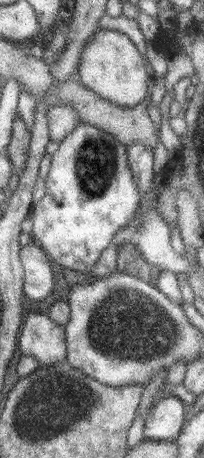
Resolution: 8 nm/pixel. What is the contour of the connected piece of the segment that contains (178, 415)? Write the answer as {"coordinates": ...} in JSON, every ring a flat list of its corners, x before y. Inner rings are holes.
{"coordinates":[[165,396,148,412,145,437,149,441,179,441,186,428,188,406,182,398]]}

